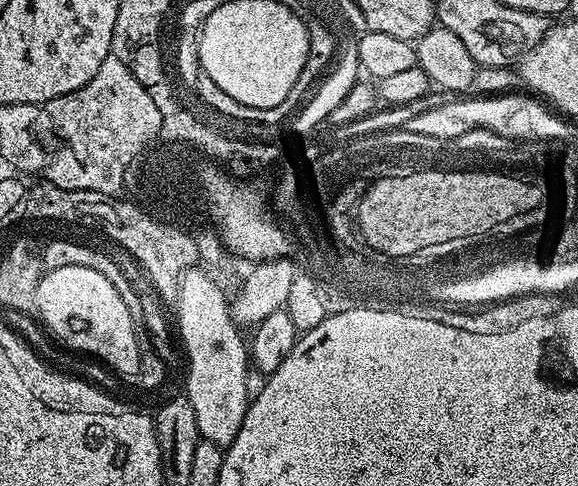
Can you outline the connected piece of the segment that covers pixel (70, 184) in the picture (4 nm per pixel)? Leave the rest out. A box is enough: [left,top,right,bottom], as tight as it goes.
[46,54,164,198]

